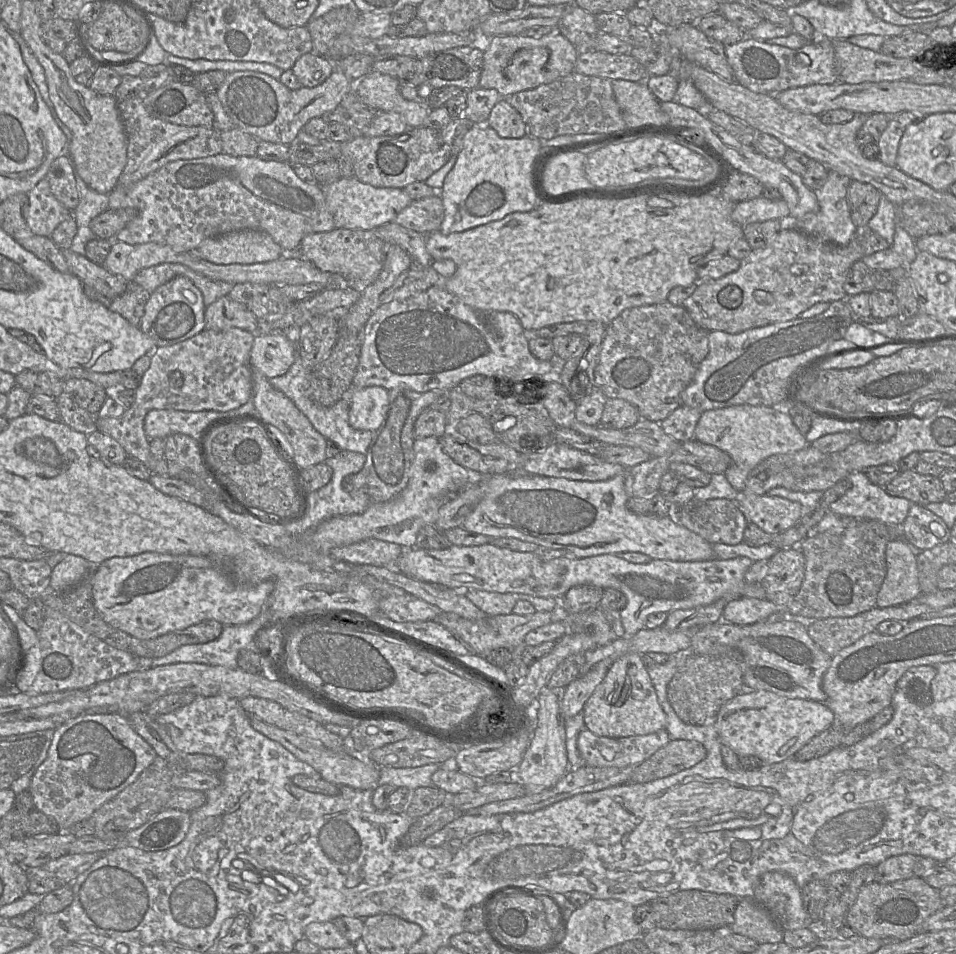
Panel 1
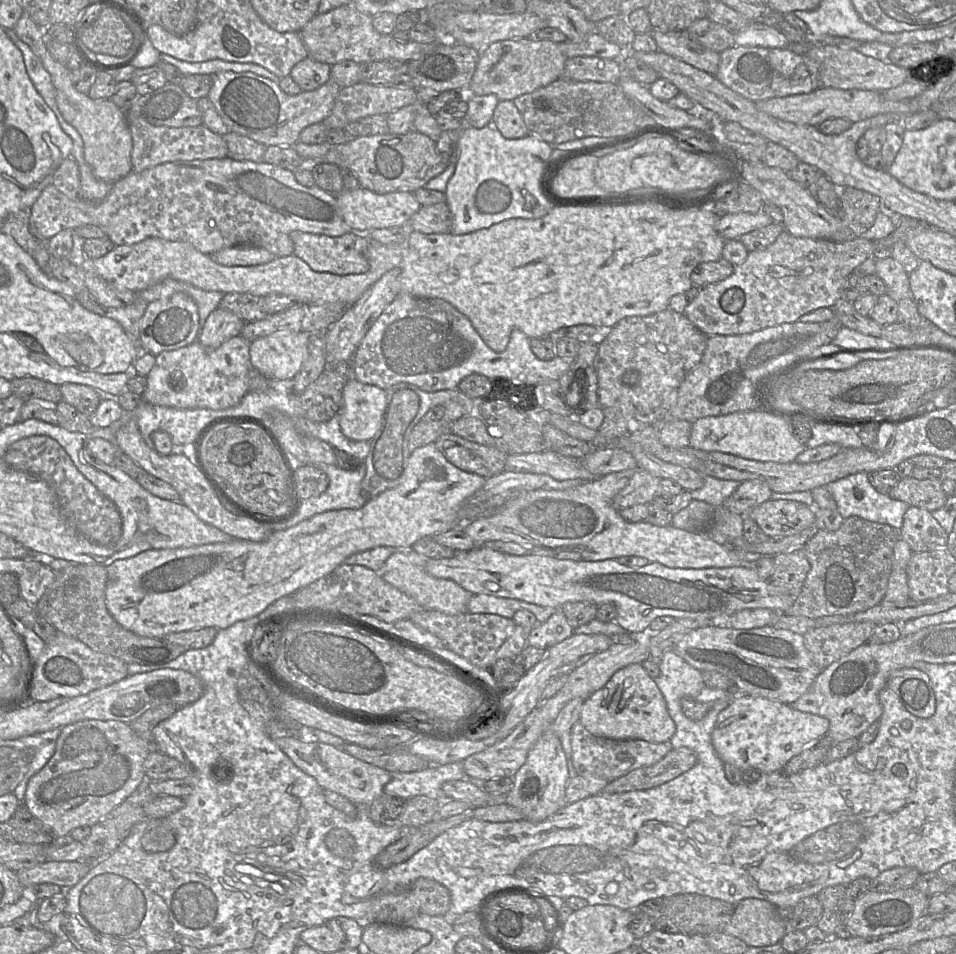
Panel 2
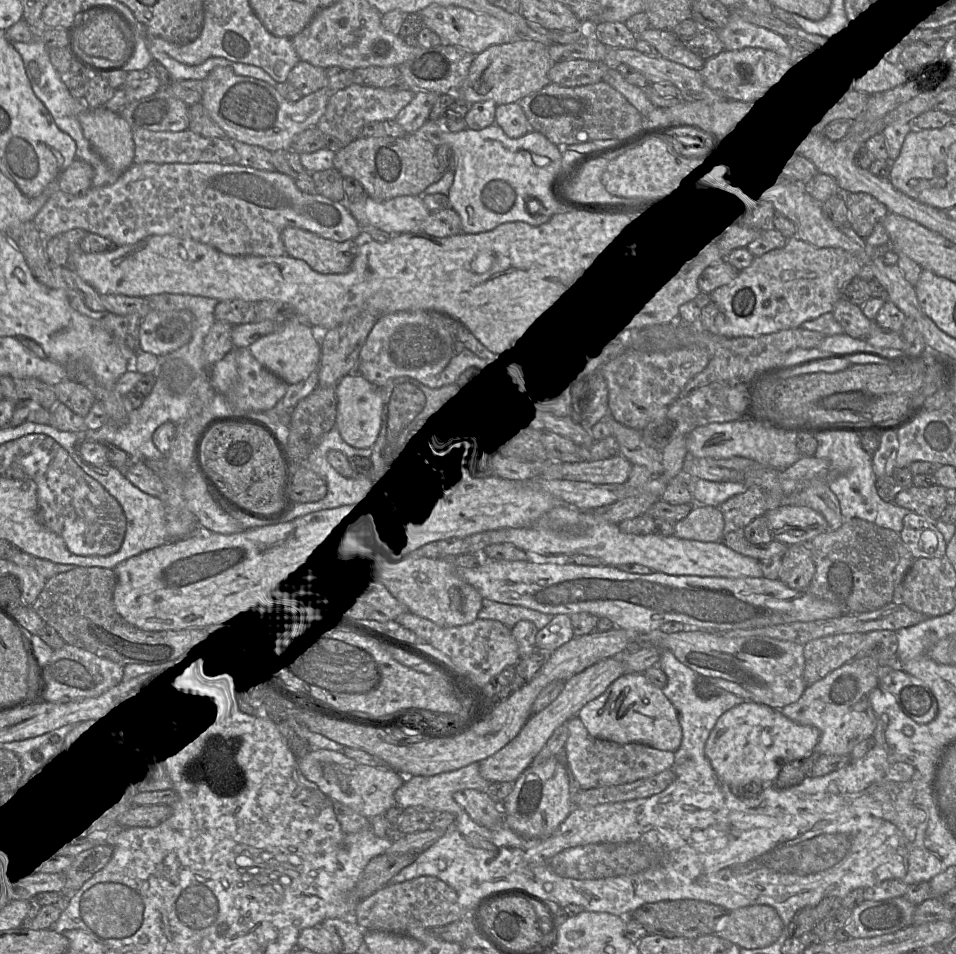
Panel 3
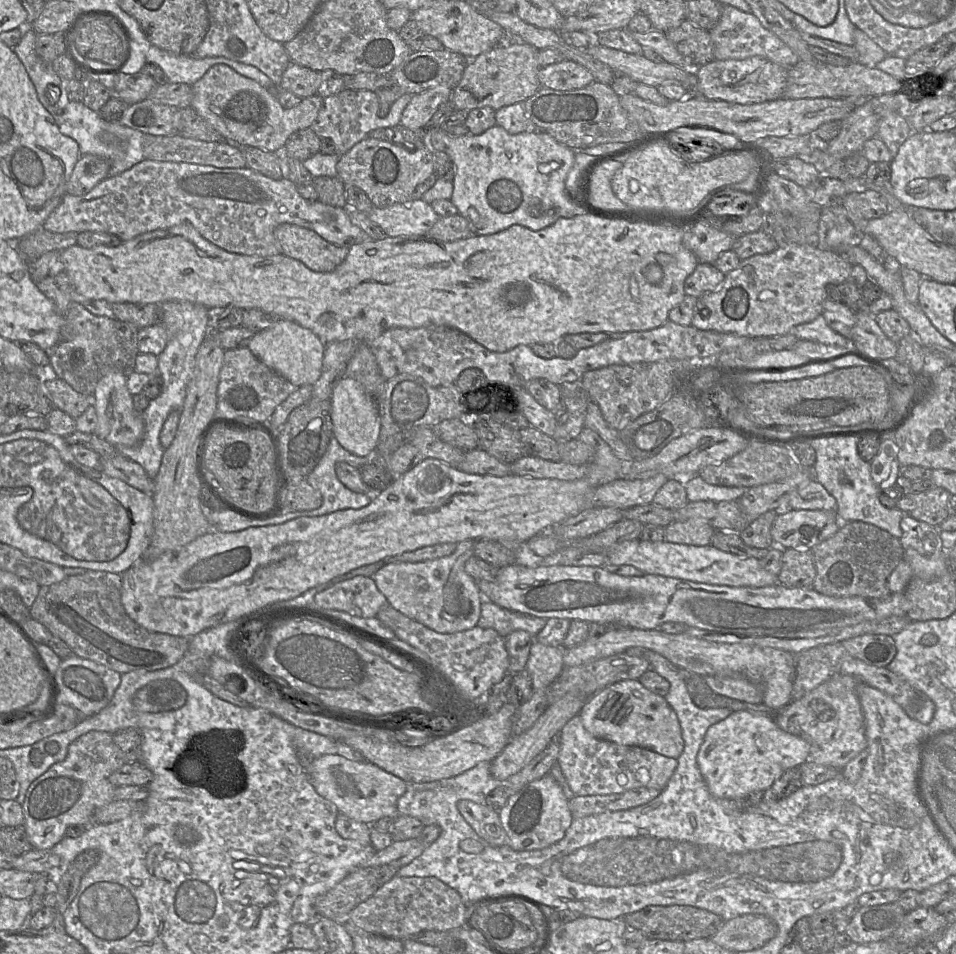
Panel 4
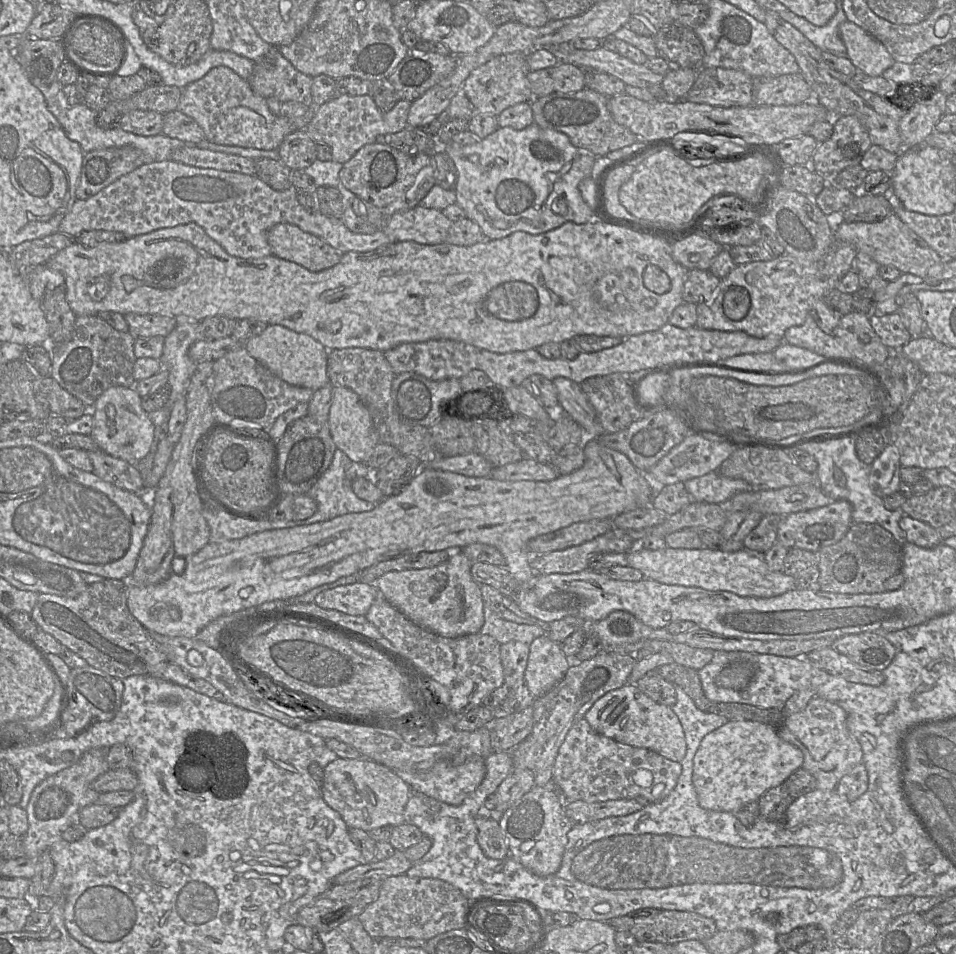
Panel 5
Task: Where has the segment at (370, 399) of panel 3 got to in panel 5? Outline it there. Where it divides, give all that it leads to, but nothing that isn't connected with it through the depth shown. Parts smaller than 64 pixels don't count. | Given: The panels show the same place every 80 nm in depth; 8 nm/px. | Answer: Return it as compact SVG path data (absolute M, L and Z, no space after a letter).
M343 386L334 387L328 423L338 449L355 462L366 463L369 460L379 438L368 409L353 390Z

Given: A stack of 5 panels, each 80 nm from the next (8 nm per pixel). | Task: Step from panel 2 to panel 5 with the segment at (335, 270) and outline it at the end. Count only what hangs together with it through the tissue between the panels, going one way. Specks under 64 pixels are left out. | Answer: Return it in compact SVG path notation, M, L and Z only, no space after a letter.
M278 223L267 232L272 255L320 272L340 262L343 253L290 223Z

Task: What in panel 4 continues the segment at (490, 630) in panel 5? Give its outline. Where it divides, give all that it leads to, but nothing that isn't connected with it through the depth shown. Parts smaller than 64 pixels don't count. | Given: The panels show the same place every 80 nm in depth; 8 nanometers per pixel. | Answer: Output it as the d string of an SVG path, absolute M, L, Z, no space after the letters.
M483 597L477 625L484 629L494 629L503 638L516 630L524 630L535 639L545 626L546 620L505 609Z

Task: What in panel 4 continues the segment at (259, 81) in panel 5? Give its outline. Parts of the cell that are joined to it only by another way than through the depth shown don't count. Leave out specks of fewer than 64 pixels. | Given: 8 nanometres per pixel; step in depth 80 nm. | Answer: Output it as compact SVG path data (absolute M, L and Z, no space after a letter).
M290 62L276 87L304 99L316 95L320 84L321 72Z

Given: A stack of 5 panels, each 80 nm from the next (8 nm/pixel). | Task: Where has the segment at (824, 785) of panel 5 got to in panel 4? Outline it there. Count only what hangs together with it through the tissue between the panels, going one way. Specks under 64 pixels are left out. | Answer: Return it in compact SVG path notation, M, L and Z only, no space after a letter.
M837 674L803 698L792 701L775 716L778 726L810 745L808 762L842 771L850 760L867 748L864 715L857 695L860 681L852 675Z

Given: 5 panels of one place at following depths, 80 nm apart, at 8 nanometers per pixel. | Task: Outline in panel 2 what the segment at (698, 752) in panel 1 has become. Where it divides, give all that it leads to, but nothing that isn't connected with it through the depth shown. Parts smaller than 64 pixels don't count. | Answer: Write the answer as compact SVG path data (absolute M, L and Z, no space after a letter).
M687 747L672 749L657 763L635 769L608 783L600 794L617 794L655 788L690 770L696 763L697 755L693 750Z

